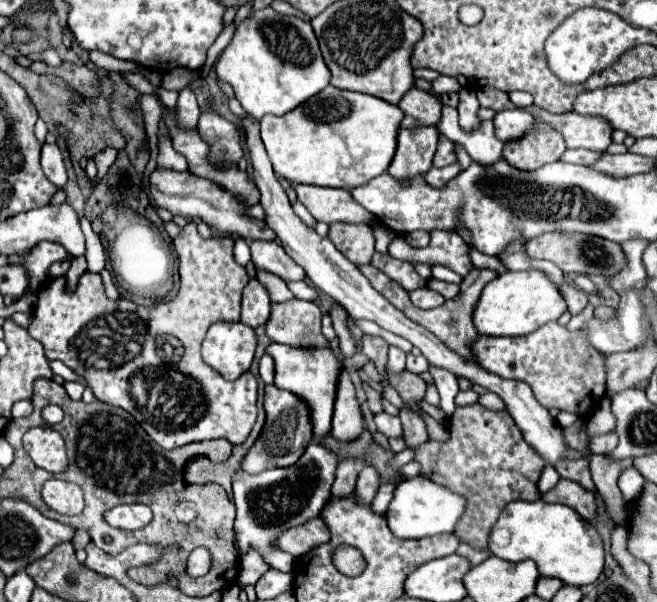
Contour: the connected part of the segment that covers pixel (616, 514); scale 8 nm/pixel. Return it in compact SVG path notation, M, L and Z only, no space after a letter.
M605 454L591 456L591 462L589 462L589 470L597 486L597 494L601 496L607 512L611 514L613 522L617 522L617 526L621 526L621 522L627 522L625 500L621 490L617 488L617 476L621 474L623 468L631 464L633 464L633 458L623 458L621 462L617 462L617 458L609 458Z

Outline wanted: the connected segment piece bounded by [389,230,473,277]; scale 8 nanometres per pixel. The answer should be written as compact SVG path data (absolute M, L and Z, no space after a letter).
M435 230L425 248L412 247L403 236L395 236L389 244L389 254L409 262L441 264L465 277L473 268L467 244L453 231Z

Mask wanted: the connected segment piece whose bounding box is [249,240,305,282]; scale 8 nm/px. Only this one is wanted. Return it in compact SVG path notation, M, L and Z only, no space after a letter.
M255 240L249 244L249 248L251 248L251 260L255 264L255 270L267 270L285 282L305 280L305 270L297 266L297 262L289 258L289 254L285 254L281 244Z

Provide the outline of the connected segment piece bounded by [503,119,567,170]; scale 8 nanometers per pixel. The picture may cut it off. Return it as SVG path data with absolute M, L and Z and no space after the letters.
M537 119L535 129L527 138L503 146L503 156L511 166L535 170L547 162L555 162L567 149L563 137L555 129L545 129L545 122Z

